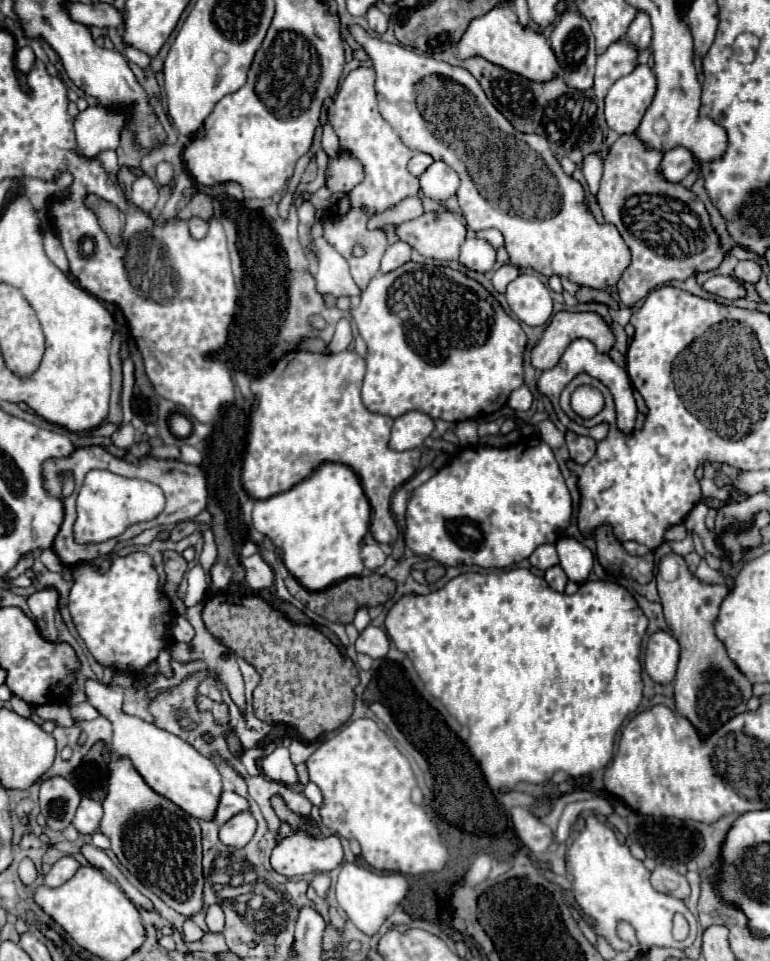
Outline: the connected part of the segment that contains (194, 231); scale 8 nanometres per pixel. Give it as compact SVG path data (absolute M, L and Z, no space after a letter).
M189 219L189 233L193 239L203 239L207 235L207 223L203 219Z

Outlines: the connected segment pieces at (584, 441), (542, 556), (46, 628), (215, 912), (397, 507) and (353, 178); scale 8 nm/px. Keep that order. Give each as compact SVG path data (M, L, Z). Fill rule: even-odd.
M567 431L565 433L565 441L567 441L569 455L577 463L587 463L595 453L595 441L591 437L581 437L581 435L573 433L573 431Z
M539 545L533 555L529 557L531 565L533 567L539 567L539 569L549 569L553 565L559 563L559 557L557 557L557 551L555 551L555 545Z
M51 587L41 589L27 599L27 605L31 609L31 619L35 621L39 635L45 641L53 641L53 643L57 641L57 629L53 625L53 613L57 609L57 599L59 599L59 593Z
M209 905L209 907L205 907L205 921L207 921L209 931L221 933L221 931L223 931L223 925L225 925L225 917L223 917L221 907L219 907L219 905Z
M427 467L427 469L419 471L413 479L409 479L407 483L403 483L403 485L395 491L393 501L391 501L391 511L393 511L393 515L395 515L397 523L399 523L399 529L401 529L403 533L405 533L405 505L407 505L407 495L411 493L411 489L419 487L419 483L423 483L423 479L429 479L433 473L435 473L435 471L433 471L431 467Z
M339 153L327 167L327 189L331 193L349 193L363 181L363 167L347 153Z

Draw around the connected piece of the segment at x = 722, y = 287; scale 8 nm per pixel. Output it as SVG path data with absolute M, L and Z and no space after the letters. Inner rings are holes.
M715 275L715 277L707 279L701 287L703 287L703 291L713 293L717 297L725 297L725 299L739 299L745 295L743 283L739 283L739 279L735 279L735 277Z

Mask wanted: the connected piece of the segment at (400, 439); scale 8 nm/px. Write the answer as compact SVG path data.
M409 411L395 419L391 429L389 447L393 451L409 451L419 449L433 431L433 419L429 415L423 415L421 411Z

